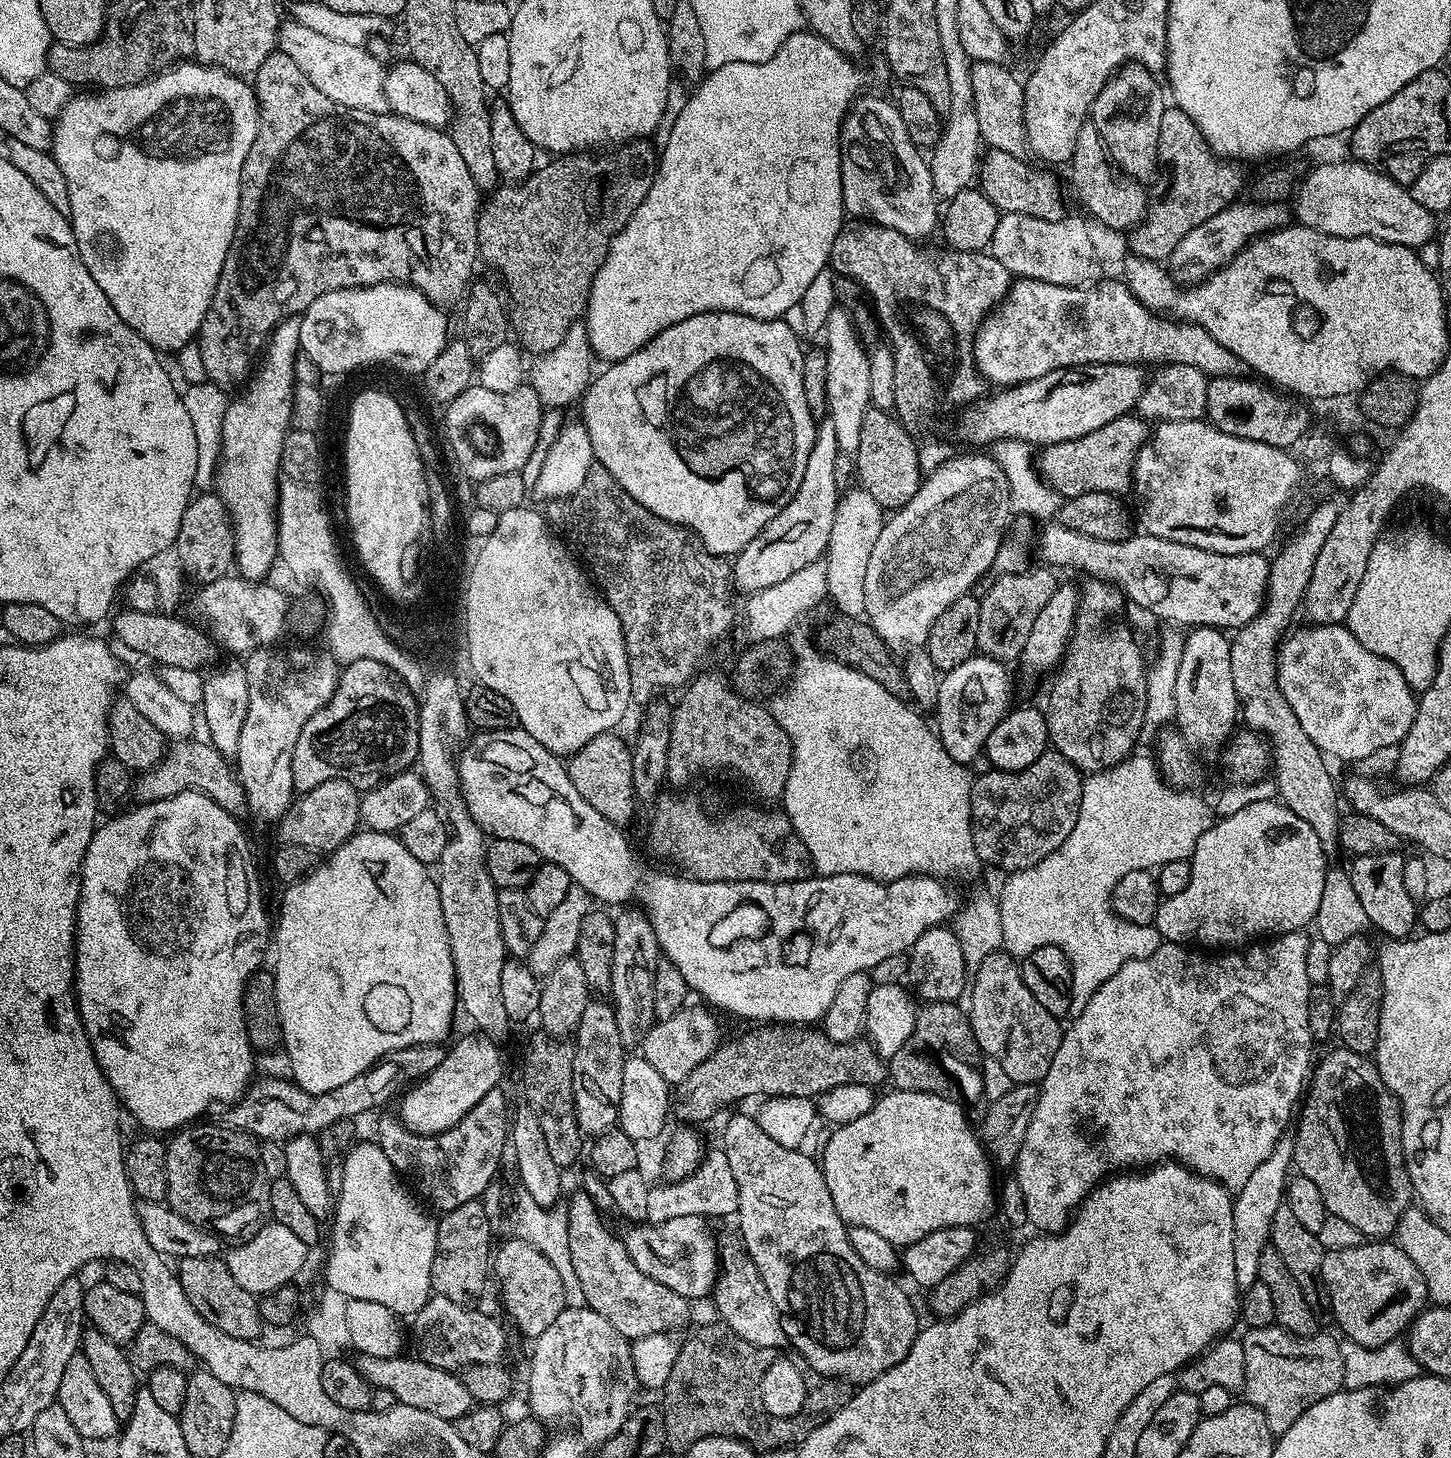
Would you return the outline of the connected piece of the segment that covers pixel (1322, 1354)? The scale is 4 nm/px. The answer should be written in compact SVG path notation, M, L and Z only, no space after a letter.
M1279 1326L1254 1328L1245 1333L1245 1336L1242 1336L1242 1343L1246 1378L1242 1396L1247 1403L1262 1410L1266 1418L1266 1426L1270 1426L1273 1437L1279 1438L1283 1432L1290 1430L1290 1426L1294 1426L1294 1422L1298 1422L1298 1418L1302 1418L1302 1414L1310 1410L1310 1406L1314 1406L1314 1402L1344 1388L1342 1354L1340 1353L1340 1340L1337 1337L1323 1336L1323 1334L1295 1336Z

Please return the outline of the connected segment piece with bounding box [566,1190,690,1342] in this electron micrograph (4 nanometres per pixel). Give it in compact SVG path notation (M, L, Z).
M581 1190L575 1192L572 1201L566 1204L570 1258L574 1262L574 1274L578 1274L582 1286L585 1305L602 1314L602 1318L606 1318L606 1322L610 1322L610 1326L629 1342L659 1332L675 1333L675 1328L682 1327L688 1320L689 1301L642 1274L627 1253L623 1239L604 1225L604 1216L594 1201Z

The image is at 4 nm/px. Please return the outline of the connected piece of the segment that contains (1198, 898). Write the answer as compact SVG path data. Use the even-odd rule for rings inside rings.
M1279 799L1259 800L1242 810L1238 814L1217 819L1212 828L1206 830L1199 838L1197 846L1191 856L1192 874L1189 885L1180 894L1167 897L1156 911L1154 925L1160 935L1169 944L1182 944L1185 946L1199 946L1204 950L1228 950L1233 946L1244 946L1257 938L1275 938L1284 935L1285 932L1299 932L1307 929L1315 921L1319 910L1319 903L1322 899L1322 888L1326 882L1326 876L1330 869L1329 861L1326 859L1323 846L1308 822L1294 814L1287 805L1281 803Z

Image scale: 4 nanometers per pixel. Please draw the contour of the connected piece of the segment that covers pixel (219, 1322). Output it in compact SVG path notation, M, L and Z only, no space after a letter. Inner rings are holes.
M215 1255L211 1256L186 1256L179 1261L178 1275L186 1292L186 1298L190 1300L190 1306L202 1318L211 1320L218 1330L231 1334L234 1338L255 1341L262 1329L260 1319L260 1306L255 1295L248 1293L238 1286L233 1274L227 1268L225 1261Z

